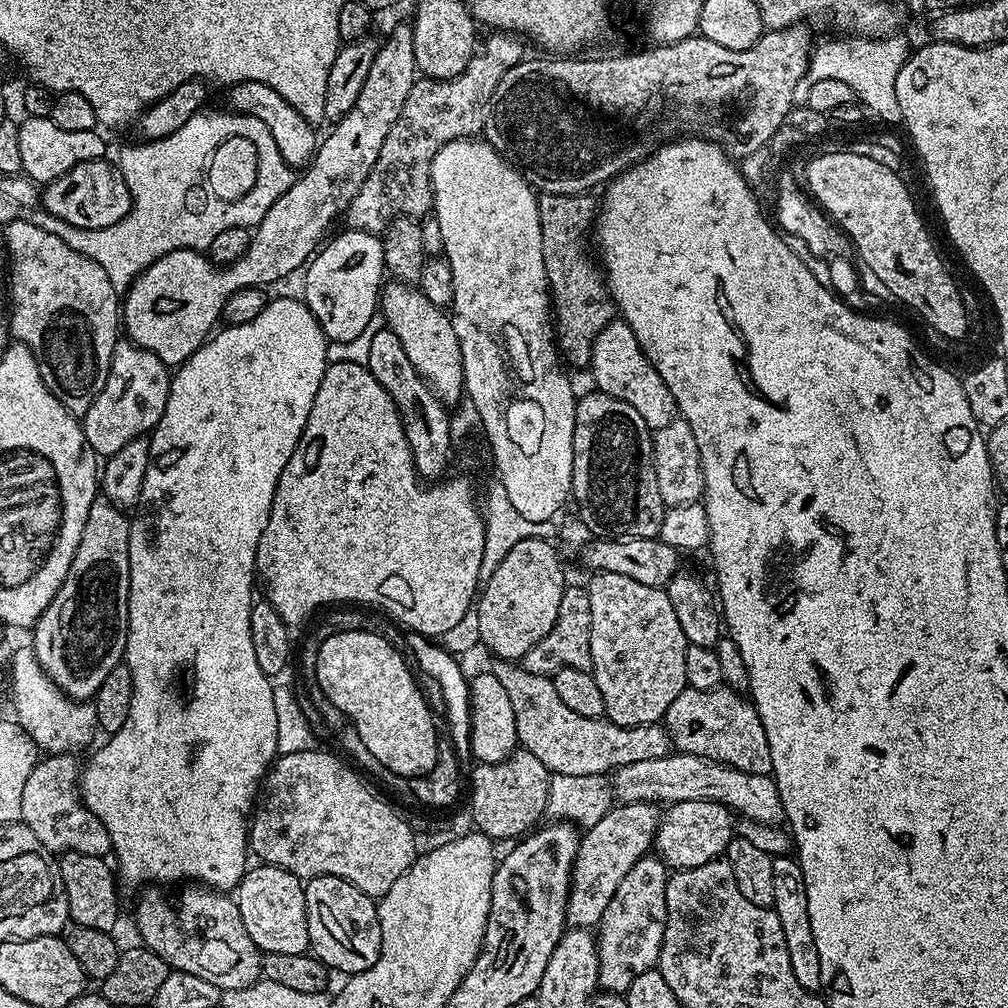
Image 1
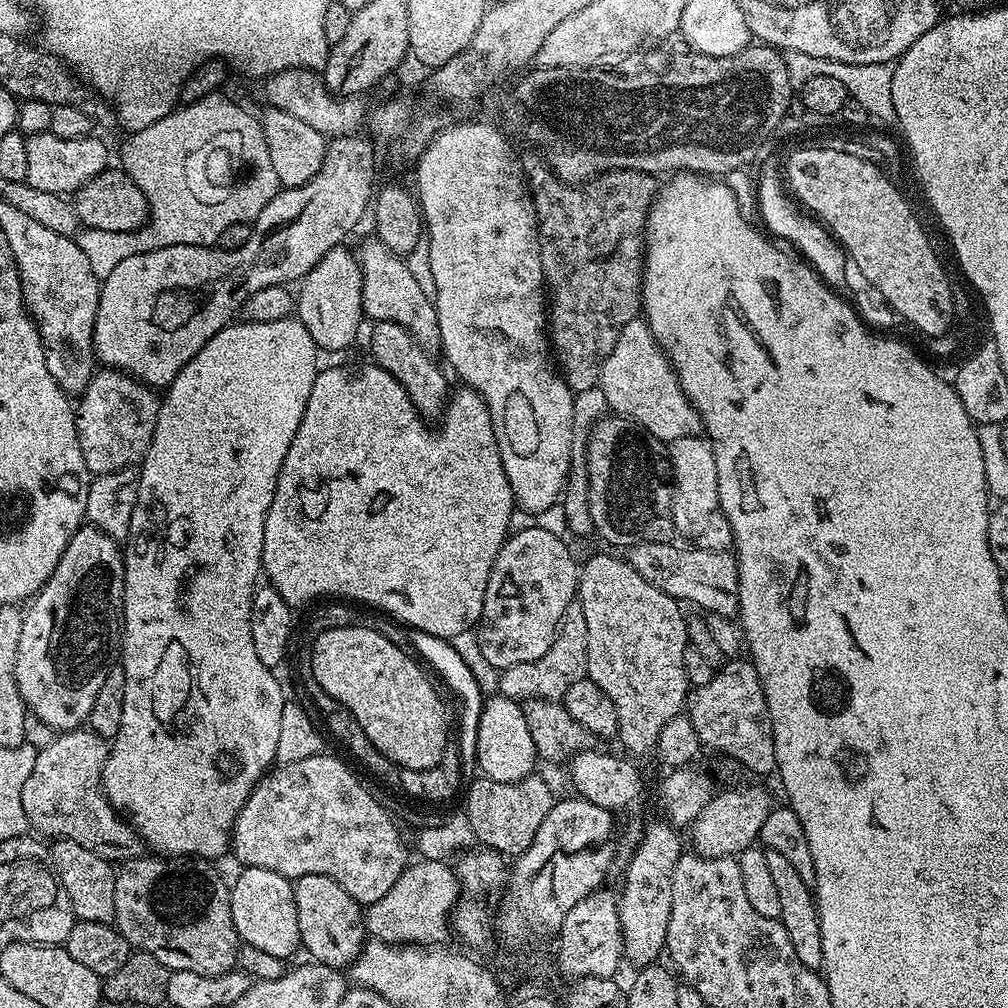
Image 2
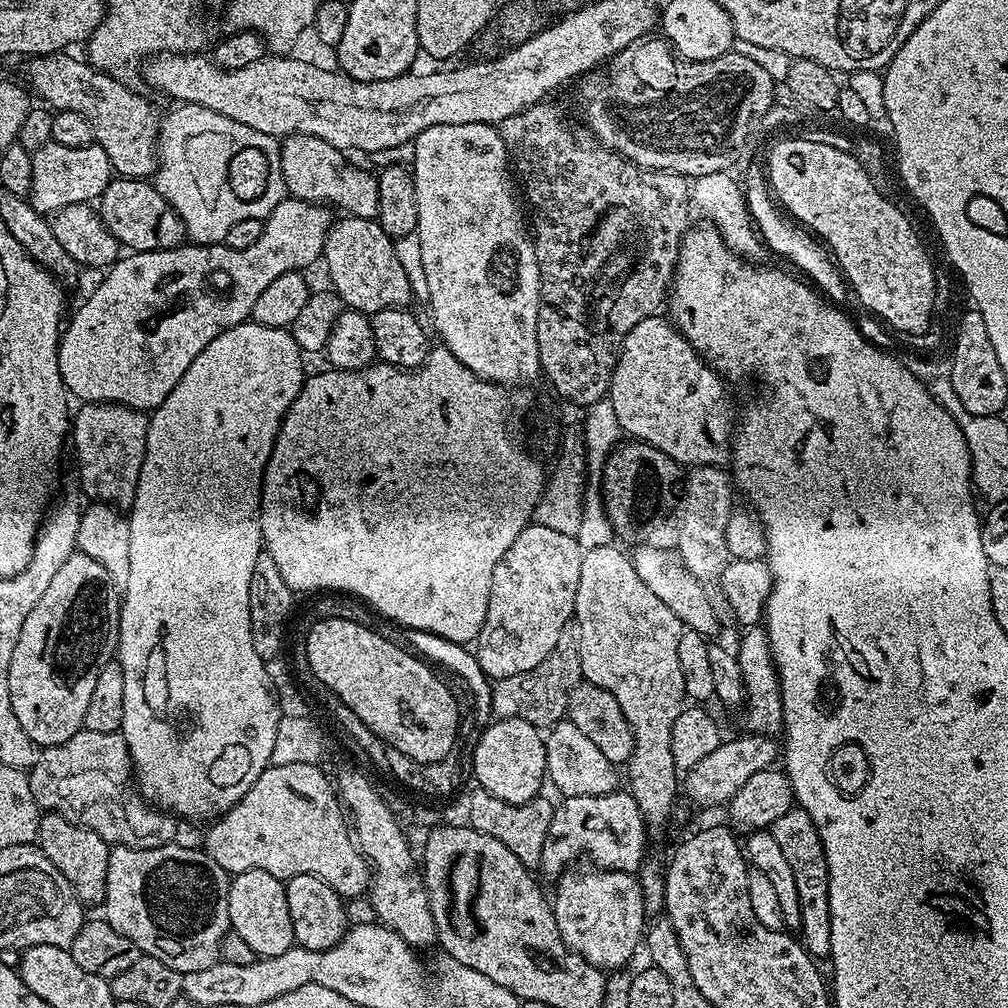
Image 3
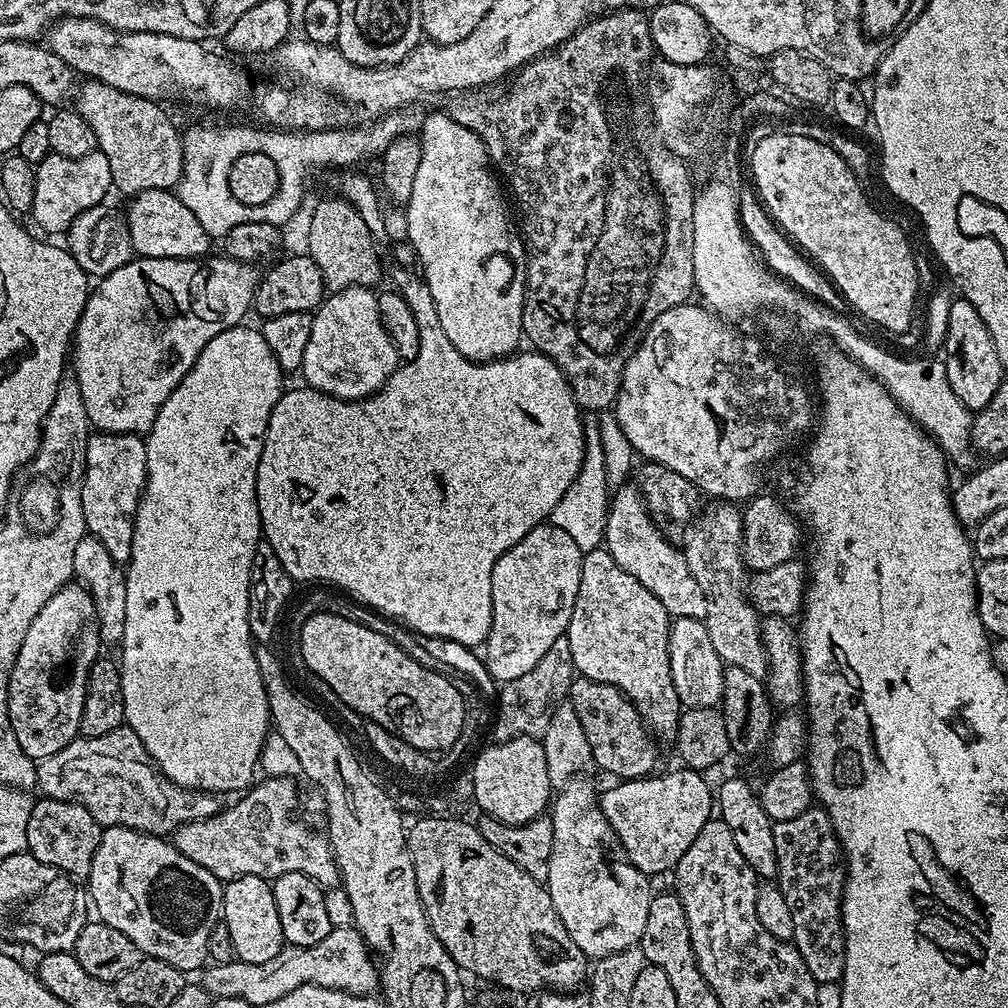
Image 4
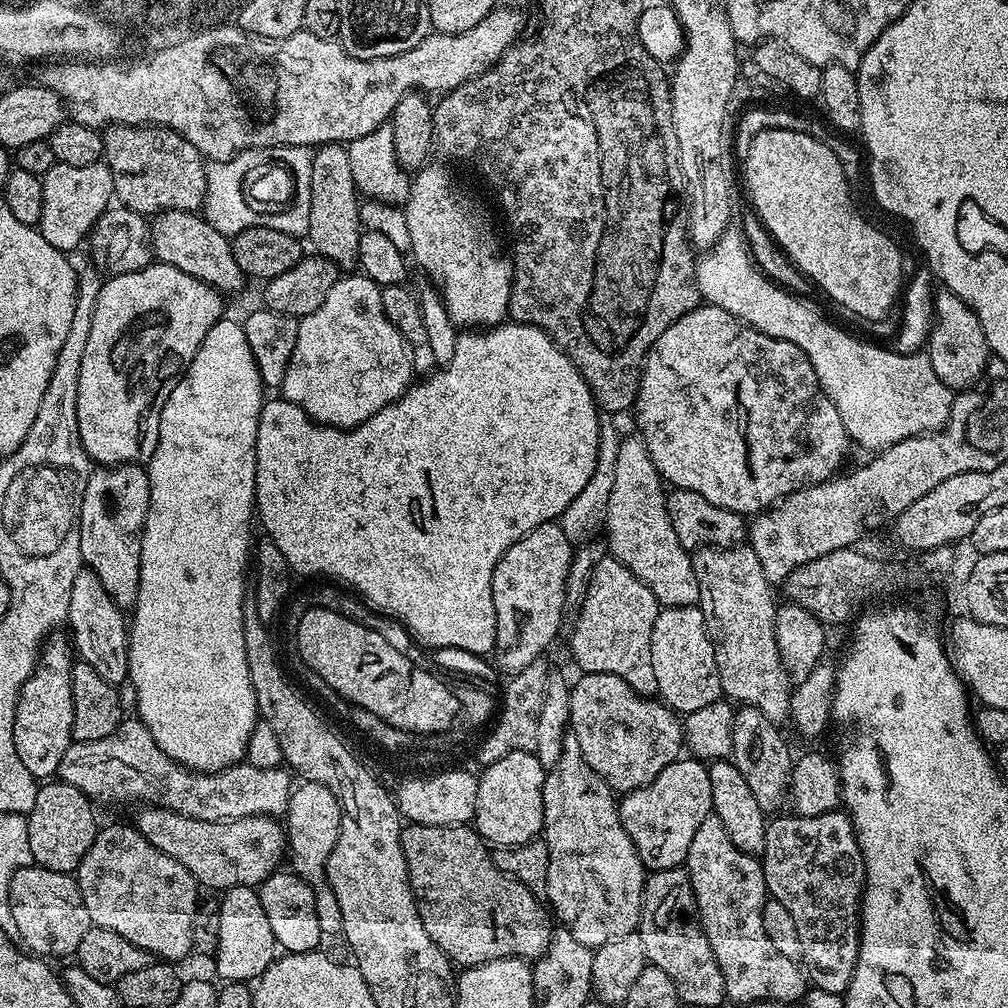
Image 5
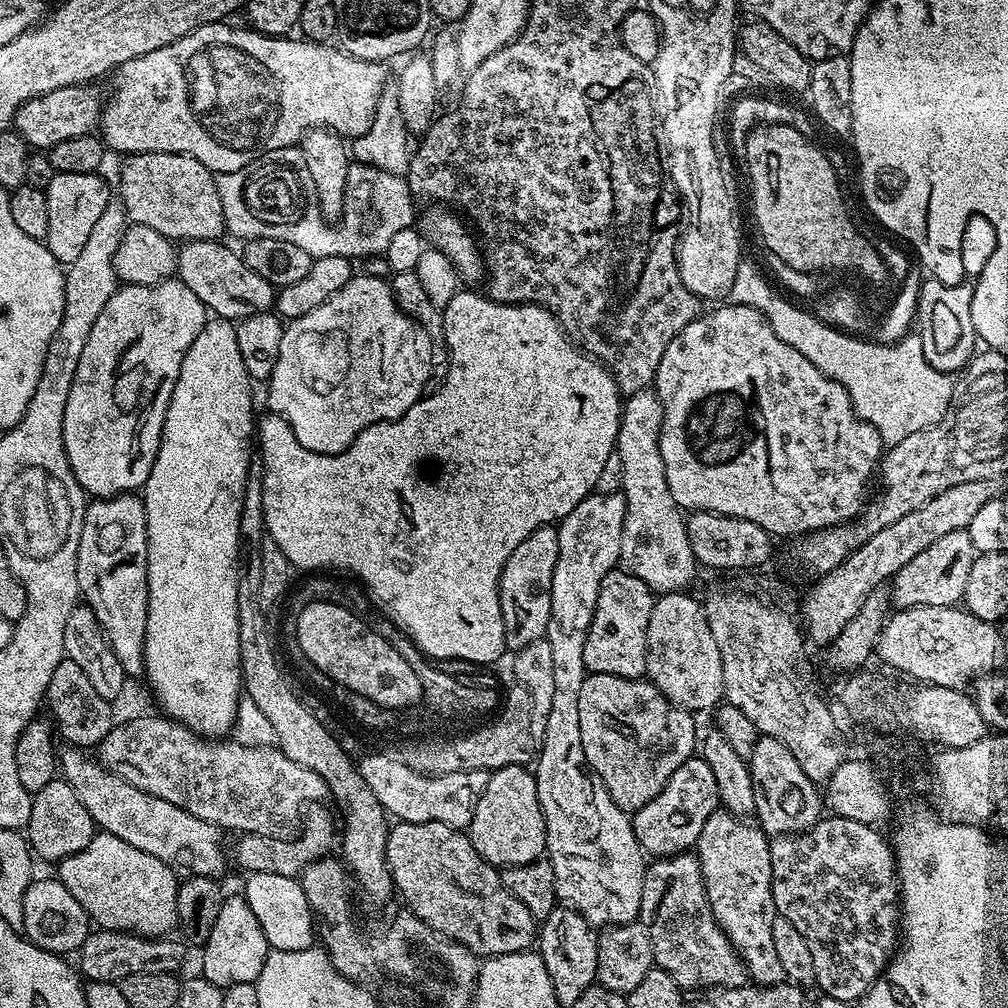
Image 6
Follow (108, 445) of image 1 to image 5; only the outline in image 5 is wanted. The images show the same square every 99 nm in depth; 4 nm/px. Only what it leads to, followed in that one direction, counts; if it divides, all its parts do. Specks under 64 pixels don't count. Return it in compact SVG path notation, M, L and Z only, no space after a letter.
M120 463L89 471L80 507L80 558L122 610L131 609L136 603L142 534L149 506L150 482L141 465Z

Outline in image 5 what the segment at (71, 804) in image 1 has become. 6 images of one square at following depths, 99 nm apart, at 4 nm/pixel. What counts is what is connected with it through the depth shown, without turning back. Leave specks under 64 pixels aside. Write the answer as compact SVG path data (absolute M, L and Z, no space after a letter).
M139 718L121 720L114 734L106 734L106 738L98 738L94 742L69 744L68 749L62 754L58 776L70 786L78 786L78 790L86 793L88 799L97 805L136 803L139 805L141 802L147 802L157 808L165 808L182 814L186 818L206 822L237 820L251 816L283 817L294 789L293 777L283 767L258 770L258 766L241 762L232 768L224 768L221 772L194 772L190 768L183 768L181 764L174 762L164 753L158 746L158 742L154 742L150 730L146 730L146 726Z

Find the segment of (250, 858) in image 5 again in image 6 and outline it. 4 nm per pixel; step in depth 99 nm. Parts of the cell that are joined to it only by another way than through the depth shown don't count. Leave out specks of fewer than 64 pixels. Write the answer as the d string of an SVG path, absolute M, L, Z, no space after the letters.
M71 746L65 747L58 756L58 772L63 780L74 790L74 794L78 794L78 802L82 802L82 806L86 806L86 810L90 810L90 818L96 824L97 829L114 834L114 838L122 838L122 842L130 842L130 846L138 846L138 850L146 850L146 854L154 854L154 858L162 858L162 862L166 862L171 868L183 870L189 868L187 871L194 876L211 876L213 878L219 877L220 871L224 868L224 852L220 849L220 836L222 836L221 829L216 825L194 818L194 814L186 814L186 810L182 810L182 806L174 806L174 802L166 802L166 798L154 798L154 794L146 794L142 790L138 790L138 786L134 786L126 778L122 778L117 772L110 772L99 759L92 760L87 751L74 748Z

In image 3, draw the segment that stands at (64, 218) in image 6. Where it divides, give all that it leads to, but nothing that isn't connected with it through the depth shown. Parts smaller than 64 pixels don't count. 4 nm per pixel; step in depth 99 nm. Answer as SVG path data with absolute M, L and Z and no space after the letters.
M94 142L87 144L84 148L82 146L47 144L32 153L32 161L34 162L34 182L32 183L30 199L34 210L38 210L42 214L51 214L66 206L99 201L100 196L106 190L106 186L114 179L112 163L110 158L106 158L106 150L102 150L102 146L98 146Z

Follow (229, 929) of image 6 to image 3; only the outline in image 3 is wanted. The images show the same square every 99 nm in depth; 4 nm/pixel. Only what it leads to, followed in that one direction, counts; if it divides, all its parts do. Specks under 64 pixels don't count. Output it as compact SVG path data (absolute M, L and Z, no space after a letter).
M266 870L237 872L228 885L228 922L231 931L242 934L242 942L246 942L257 957L286 954L286 950L294 947L294 926L290 922L290 906L286 906L284 885L285 881L274 878L274 874L266 874Z

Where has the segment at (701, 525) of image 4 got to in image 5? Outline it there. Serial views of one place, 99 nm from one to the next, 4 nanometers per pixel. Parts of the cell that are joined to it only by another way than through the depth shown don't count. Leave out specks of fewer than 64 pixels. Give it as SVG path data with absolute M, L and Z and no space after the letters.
M747 543L731 548L697 548L691 558L700 587L698 606L712 633L721 693L729 701L762 710L766 718L787 721L793 685L778 654L778 600L772 597L773 585L769 584L766 574L762 574L762 562L758 562Z

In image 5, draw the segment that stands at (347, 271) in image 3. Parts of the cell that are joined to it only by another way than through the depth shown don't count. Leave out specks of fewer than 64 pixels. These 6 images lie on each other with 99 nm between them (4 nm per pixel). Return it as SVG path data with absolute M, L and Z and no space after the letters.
M322 144L312 152L310 170L310 226L306 240L313 244L315 255L324 256L337 266L356 264L358 242L362 237L360 206L354 177L350 172L347 147L344 144Z

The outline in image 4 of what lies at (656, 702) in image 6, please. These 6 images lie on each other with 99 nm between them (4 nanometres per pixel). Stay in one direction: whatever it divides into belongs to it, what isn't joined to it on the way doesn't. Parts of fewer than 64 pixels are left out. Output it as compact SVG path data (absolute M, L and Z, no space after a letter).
M576 678L570 693L572 712L582 722L582 734L590 742L592 763L598 769L609 772L620 780L639 780L651 773L656 764L657 741L644 725L638 710L617 688L606 682L594 682Z

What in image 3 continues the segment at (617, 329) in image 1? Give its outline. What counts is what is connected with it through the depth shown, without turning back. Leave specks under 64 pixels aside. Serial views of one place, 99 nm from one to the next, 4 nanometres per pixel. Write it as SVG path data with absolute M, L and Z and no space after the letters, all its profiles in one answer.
M657 314L642 318L626 334L606 399L614 402L621 433L631 439L662 450L681 466L724 466L730 460L734 435L734 416L732 420L724 387L725 383L692 349L671 319Z

